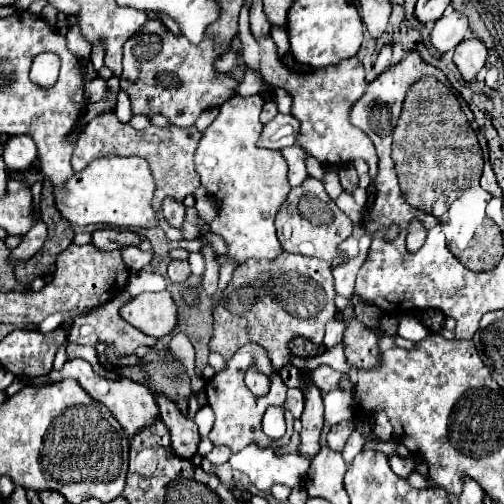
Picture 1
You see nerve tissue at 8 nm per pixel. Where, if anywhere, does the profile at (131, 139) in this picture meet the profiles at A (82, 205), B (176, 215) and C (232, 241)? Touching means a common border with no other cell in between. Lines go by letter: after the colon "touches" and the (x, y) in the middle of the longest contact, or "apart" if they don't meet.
A: touches (129, 155)
B: touches (168, 196)
C: touches (194, 160)

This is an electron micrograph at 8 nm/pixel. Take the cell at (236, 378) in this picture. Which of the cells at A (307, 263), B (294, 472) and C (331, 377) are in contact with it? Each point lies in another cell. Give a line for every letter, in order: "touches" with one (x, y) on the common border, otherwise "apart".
A: touches (266, 351)
B: touches (257, 444)
C: apart

